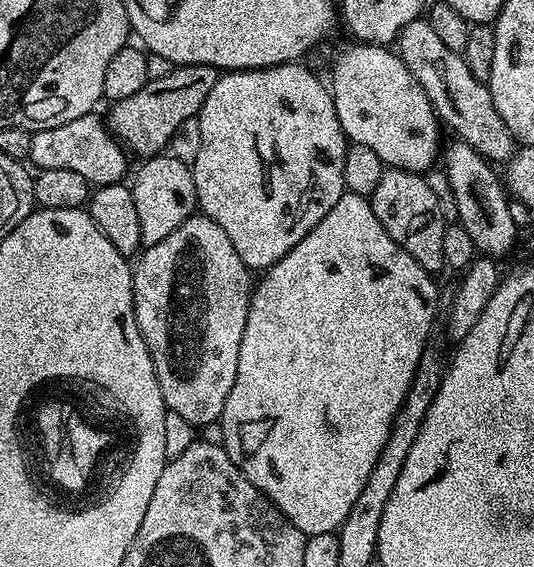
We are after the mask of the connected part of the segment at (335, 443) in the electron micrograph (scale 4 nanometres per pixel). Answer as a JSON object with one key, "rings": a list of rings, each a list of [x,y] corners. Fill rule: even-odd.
{"rings":[[[346,191],[341,195],[341,199],[337,199],[337,203],[333,203],[333,211],[329,211],[329,215],[325,215],[325,219],[321,219],[321,223],[317,223],[317,227],[313,227],[313,231],[309,231],[309,235],[305,235],[305,239],[301,239],[301,243],[297,243],[297,247],[293,247],[293,251],[289,251],[277,264],[271,266],[260,277],[263,278],[260,281],[258,278],[251,294],[249,319],[245,323],[245,335],[241,339],[241,355],[237,355],[237,379],[233,383],[233,391],[229,391],[229,399],[225,399],[225,411],[221,418],[225,431],[222,446],[226,449],[229,459],[233,459],[235,466],[249,479],[249,483],[253,483],[253,487],[260,489],[304,535],[312,537],[322,533],[335,533],[339,526],[343,524],[345,515],[349,515],[349,510],[353,507],[353,502],[357,500],[357,495],[361,495],[361,487],[365,487],[365,479],[369,479],[369,471],[373,471],[373,467],[389,439],[397,411],[403,406],[403,401],[407,397],[409,387],[415,378],[419,360],[422,359],[425,350],[428,348],[427,336],[430,335],[431,328],[435,325],[435,308],[439,305],[439,289],[435,286],[436,278],[427,273],[425,267],[421,267],[421,263],[417,263],[417,259],[413,259],[413,255],[409,255],[409,251],[400,247],[389,235],[389,231],[385,231],[385,227],[381,227],[381,219],[377,219],[368,198],[353,195]]]}

